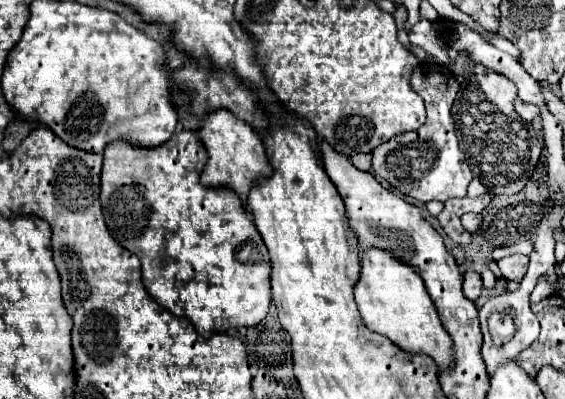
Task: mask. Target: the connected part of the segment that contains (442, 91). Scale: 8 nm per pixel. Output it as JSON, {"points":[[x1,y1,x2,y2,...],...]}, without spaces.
{"points":[[420,62,412,74,410,84,424,100,426,122,418,130,396,134,394,138,374,148,372,170,394,190,424,204,430,200,446,202,448,198,466,196,466,188,472,182,474,174,470,172,470,166,458,148,456,128,450,112,452,102,460,90,460,82,446,66]]}

